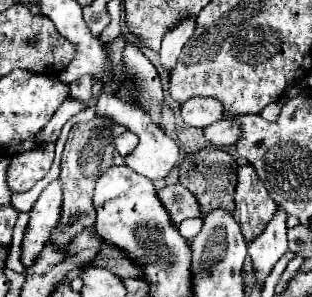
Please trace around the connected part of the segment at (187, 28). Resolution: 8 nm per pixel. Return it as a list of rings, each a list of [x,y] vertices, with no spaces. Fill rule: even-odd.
[[[182,18],[174,28],[170,28],[164,38],[162,38],[162,48],[160,48],[160,60],[166,70],[174,68],[174,62],[178,60],[184,44],[192,38],[196,28],[196,18]]]

